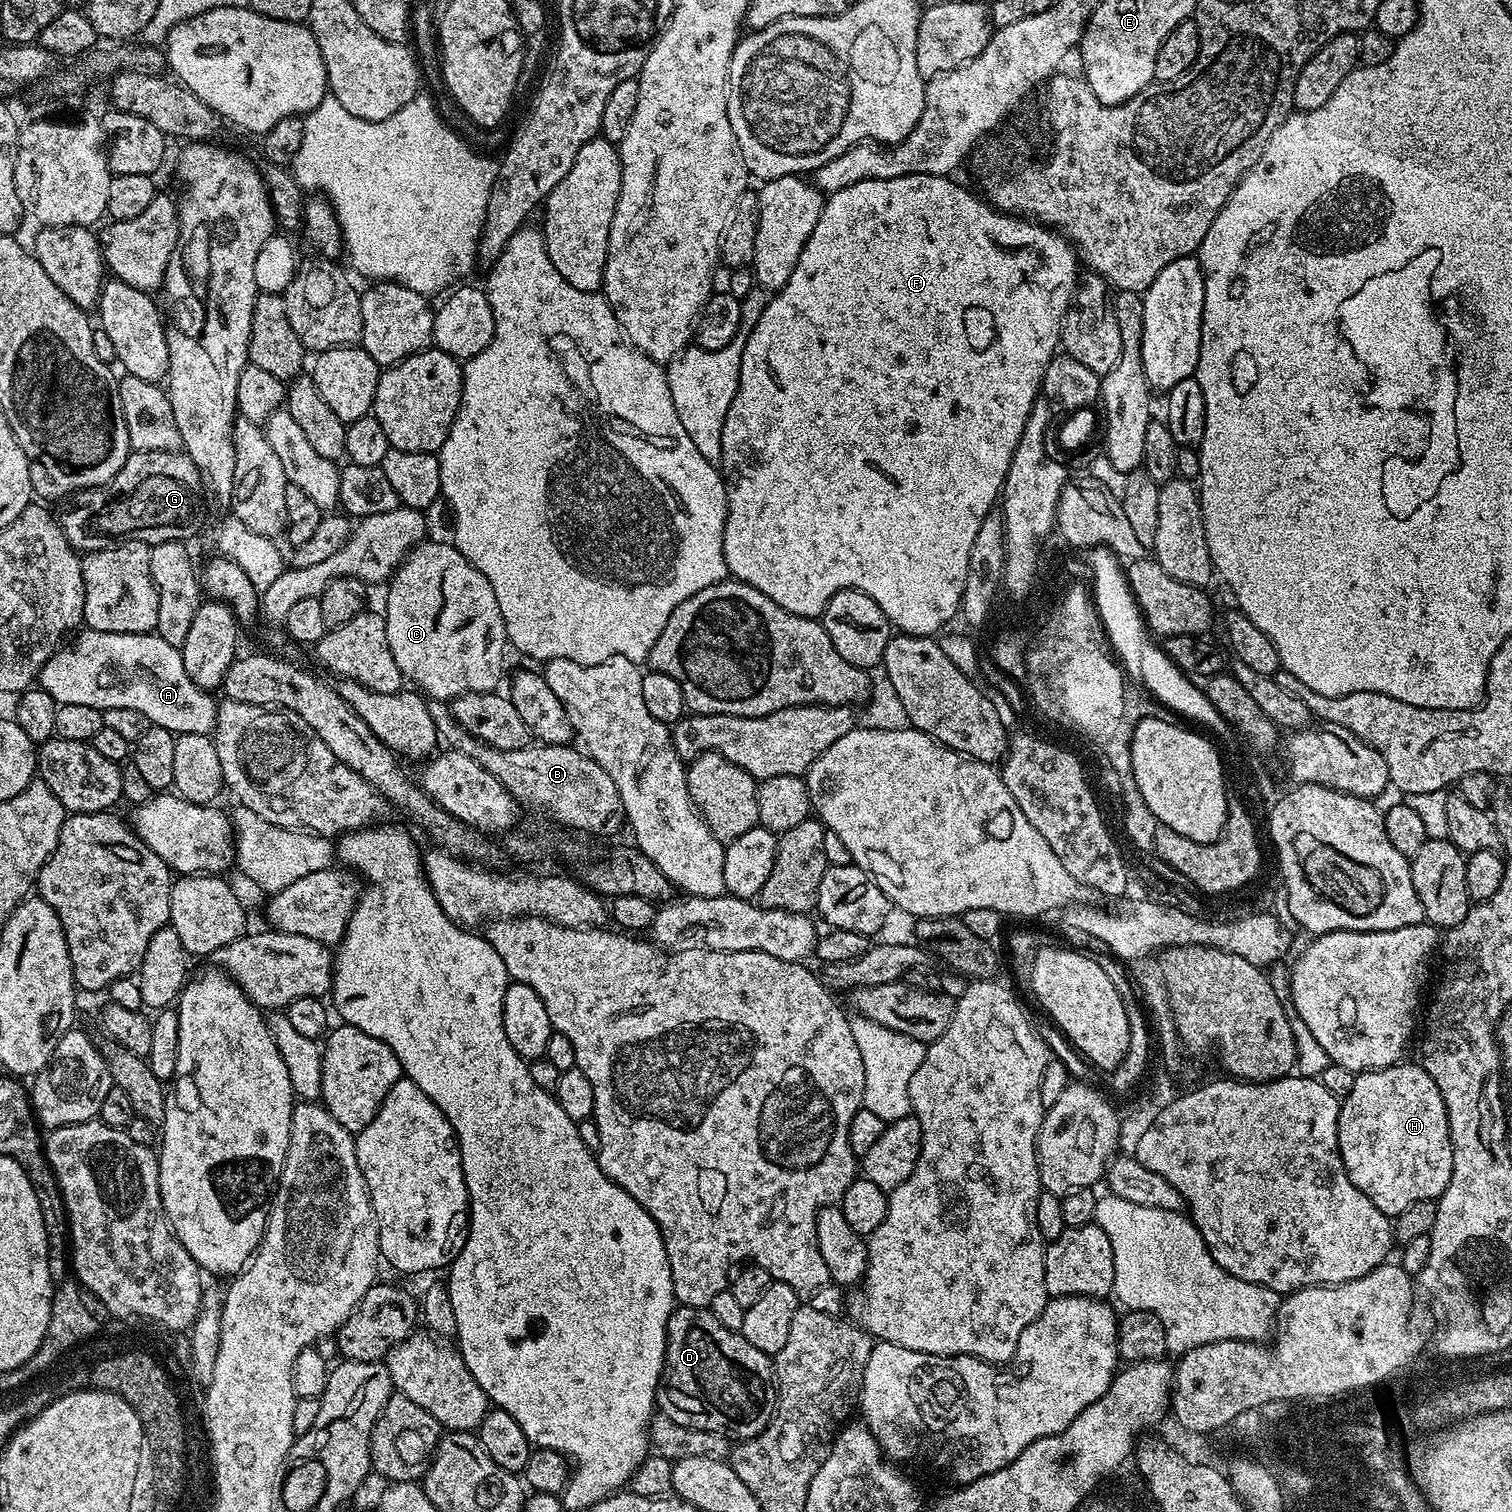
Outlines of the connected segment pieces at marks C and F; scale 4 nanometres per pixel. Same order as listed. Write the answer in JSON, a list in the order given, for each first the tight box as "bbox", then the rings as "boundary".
[{"bbox":[382,540,508,702],"boundary":[[[431,540],[412,549],[387,581],[388,597],[384,600],[382,615],[386,622],[390,654],[394,654],[394,662],[398,662],[398,670],[405,681],[413,680],[417,684],[413,685],[433,700],[451,702],[467,692],[499,689],[508,635],[502,610],[498,610],[498,598],[494,598],[494,586],[490,586],[482,573],[456,549],[455,543],[439,544]]]},{"bbox":[720,174,1078,637],"boundary":[[[910,174],[910,175],[909,175],[909,176],[903,176],[903,177],[902,177],[902,178],[878,178],[878,179],[877,179],[877,180],[863,180],[863,181],[862,181],[862,182],[854,182],[854,186],[846,186],[846,190],[838,190],[838,191],[837,191],[837,192],[833,192],[833,193],[831,193],[831,195],[829,195],[829,196],[828,196],[828,197],[827,197],[827,199],[825,199],[825,201],[824,201],[824,209],[823,209],[823,210],[822,210],[822,214],[821,214],[821,215],[820,215],[820,217],[819,217],[819,218],[818,218],[818,226],[814,226],[814,230],[813,230],[813,231],[812,231],[812,233],[811,233],[811,234],[810,234],[810,238],[809,238],[809,239],[808,239],[808,241],[807,241],[807,242],[806,242],[806,246],[802,246],[802,254],[798,254],[798,262],[797,262],[797,263],[796,263],[796,265],[795,265],[795,266],[794,266],[794,274],[790,274],[790,282],[786,282],[786,286],[782,286],[782,287],[781,287],[781,288],[780,288],[780,291],[779,291],[779,292],[777,292],[777,293],[775,293],[775,295],[773,295],[773,296],[772,296],[772,297],[771,297],[771,299],[769,299],[769,301],[768,301],[768,305],[767,305],[767,306],[766,306],[766,307],[764,307],[764,309],[763,309],[763,310],[762,310],[762,318],[758,318],[758,322],[757,322],[757,323],[756,323],[756,325],[755,325],[755,326],[754,326],[754,330],[750,330],[750,334],[749,334],[749,335],[748,335],[748,341],[747,341],[747,342],[746,342],[746,346],[745,346],[745,347],[744,347],[744,349],[743,349],[743,350],[742,350],[742,366],[741,366],[741,367],[740,367],[740,381],[739,381],[739,382],[738,382],[738,390],[737,390],[737,391],[736,391],[736,393],[735,393],[735,394],[734,394],[734,402],[730,402],[730,410],[728,410],[728,411],[727,411],[727,412],[726,412],[726,422],[724,422],[724,423],[723,423],[723,424],[722,424],[722,454],[721,454],[721,455],[720,455],[720,464],[721,464],[721,465],[722,465],[722,475],[723,475],[723,477],[724,477],[724,479],[725,479],[725,481],[726,481],[726,483],[727,483],[727,485],[728,485],[728,517],[727,517],[727,518],[726,518],[726,526],[725,526],[725,527],[724,527],[724,561],[725,561],[725,562],[726,562],[726,566],[727,566],[727,567],[728,567],[728,571],[729,571],[729,573],[731,573],[731,575],[732,575],[732,576],[733,576],[733,577],[735,577],[735,579],[738,579],[738,580],[740,580],[740,581],[742,581],[742,582],[743,582],[743,584],[749,584],[749,585],[750,585],[750,586],[754,586],[754,590],[762,590],[762,594],[766,594],[766,598],[770,598],[770,602],[778,602],[778,606],[782,606],[782,610],[786,610],[786,611],[787,611],[787,612],[789,612],[789,613],[790,613],[790,614],[798,614],[798,615],[799,615],[799,616],[810,616],[810,617],[813,617],[813,618],[820,618],[820,617],[823,617],[823,614],[824,614],[824,611],[825,611],[825,610],[826,610],[826,606],[827,606],[827,605],[828,605],[828,603],[829,603],[829,602],[830,602],[830,598],[834,598],[834,594],[838,594],[838,593],[839,593],[839,592],[841,592],[841,591],[842,591],[842,590],[846,590],[846,589],[847,589],[847,588],[853,588],[853,589],[854,589],[854,590],[858,590],[858,591],[859,591],[859,592],[864,592],[864,593],[866,593],[866,595],[868,595],[868,596],[869,596],[869,597],[870,597],[870,598],[874,598],[874,602],[878,602],[878,606],[882,606],[882,610],[883,610],[883,611],[884,611],[884,613],[885,613],[885,614],[886,614],[886,618],[887,618],[887,619],[888,619],[888,621],[889,621],[889,622],[891,622],[891,623],[892,623],[892,626],[893,626],[893,629],[896,629],[896,630],[899,630],[899,631],[900,631],[900,632],[901,632],[901,633],[904,633],[904,634],[907,634],[907,635],[910,635],[910,636],[930,636],[930,637],[935,637],[935,636],[936,636],[936,635],[937,635],[937,633],[939,633],[939,632],[940,632],[940,631],[941,631],[941,629],[940,629],[940,630],[939,630],[939,628],[940,628],[940,627],[942,627],[942,626],[943,626],[943,624],[948,624],[948,623],[950,623],[950,622],[951,622],[951,620],[952,620],[952,619],[954,619],[954,618],[955,618],[955,619],[957,619],[957,616],[958,616],[958,613],[959,613],[959,611],[960,611],[960,599],[961,599],[961,598],[962,598],[962,594],[963,594],[963,593],[964,593],[964,587],[965,587],[965,586],[966,586],[966,570],[967,570],[967,569],[968,569],[968,567],[969,567],[969,566],[970,566],[970,546],[974,546],[974,537],[975,537],[975,536],[976,536],[976,535],[977,535],[977,534],[978,534],[978,526],[982,526],[982,522],[983,522],[983,521],[984,521],[984,519],[986,519],[986,518],[987,518],[987,517],[988,517],[988,516],[989,516],[989,515],[990,515],[990,513],[991,513],[991,512],[992,512],[992,511],[993,511],[993,509],[995,509],[995,508],[992,508],[992,507],[994,507],[994,506],[995,506],[995,504],[996,504],[996,507],[997,507],[997,504],[998,504],[998,501],[999,501],[999,500],[1000,500],[1000,499],[1001,499],[1001,496],[1002,496],[1002,489],[1003,489],[1003,486],[1004,486],[1004,479],[1005,479],[1005,478],[1006,478],[1006,474],[1007,474],[1007,473],[1008,473],[1008,471],[1009,471],[1009,470],[1010,470],[1010,462],[1011,462],[1011,461],[1012,461],[1012,459],[1013,459],[1013,458],[1014,458],[1014,450],[1015,450],[1015,449],[1016,449],[1016,447],[1017,447],[1017,446],[1018,446],[1018,442],[1019,442],[1019,441],[1020,441],[1020,439],[1021,439],[1021,438],[1022,438],[1022,430],[1023,430],[1023,429],[1024,429],[1024,427],[1025,427],[1025,426],[1026,426],[1026,420],[1027,420],[1027,419],[1028,419],[1028,418],[1030,418],[1030,410],[1031,410],[1031,409],[1032,409],[1032,407],[1033,407],[1033,406],[1034,406],[1034,402],[1035,402],[1035,401],[1036,401],[1036,400],[1037,400],[1037,399],[1038,399],[1038,397],[1039,397],[1039,396],[1040,396],[1040,395],[1041,395],[1041,392],[1042,392],[1042,389],[1043,389],[1043,386],[1044,386],[1044,375],[1045,375],[1045,374],[1046,374],[1046,366],[1047,366],[1047,365],[1048,365],[1048,363],[1049,363],[1049,362],[1050,362],[1050,361],[1051,361],[1051,360],[1052,360],[1052,357],[1053,357],[1053,356],[1055,356],[1055,355],[1057,355],[1057,352],[1058,352],[1058,349],[1059,349],[1059,348],[1060,348],[1060,347],[1061,347],[1061,344],[1062,344],[1062,325],[1063,325],[1063,323],[1064,323],[1064,321],[1065,321],[1065,319],[1066,319],[1066,317],[1067,317],[1067,315],[1068,315],[1068,313],[1069,313],[1069,311],[1070,311],[1070,309],[1071,309],[1071,308],[1072,308],[1072,307],[1073,307],[1073,304],[1074,304],[1074,297],[1075,297],[1075,295],[1076,295],[1076,293],[1077,293],[1077,291],[1078,291],[1078,276],[1077,276],[1077,280],[1076,280],[1076,260],[1077,260],[1077,264],[1078,264],[1078,253],[1077,253],[1077,251],[1076,251],[1076,249],[1075,249],[1075,248],[1073,248],[1073,247],[1072,247],[1072,245],[1071,245],[1071,244],[1069,244],[1069,243],[1068,243],[1068,240],[1067,240],[1067,239],[1066,239],[1066,238],[1065,238],[1065,236],[1061,236],[1061,235],[1060,235],[1060,233],[1059,233],[1059,231],[1056,231],[1056,230],[1053,230],[1053,229],[1052,229],[1052,228],[1051,228],[1051,227],[1048,227],[1048,226],[1045,226],[1045,225],[1043,225],[1043,224],[1041,224],[1041,223],[1039,223],[1039,222],[1037,222],[1037,221],[1036,221],[1036,220],[1035,220],[1035,219],[1032,219],[1032,218],[1021,218],[1021,217],[1020,217],[1020,216],[1019,216],[1019,215],[1016,215],[1016,214],[1009,214],[1009,213],[1006,213],[1006,212],[1002,212],[1002,211],[1000,211],[1000,209],[998,209],[998,208],[993,208],[993,207],[992,207],[992,205],[991,205],[991,204],[989,204],[989,203],[988,203],[988,201],[987,201],[987,199],[984,199],[984,198],[981,198],[981,197],[980,197],[980,200],[979,200],[979,198],[978,198],[978,197],[976,197],[976,196],[975,196],[975,194],[974,194],[974,193],[972,193],[972,192],[971,192],[971,190],[970,190],[970,189],[968,189],[968,188],[963,188],[963,186],[962,186],[962,185],[960,185],[960,184],[955,184],[955,182],[954,182],[954,181],[955,181],[955,179],[952,179],[952,178],[949,178],[949,177],[946,177],[946,176],[931,176],[931,175],[930,175],[930,174]]]}]

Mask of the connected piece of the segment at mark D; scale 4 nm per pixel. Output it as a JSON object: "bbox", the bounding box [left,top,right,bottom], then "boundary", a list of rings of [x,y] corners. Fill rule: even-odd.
{"bbox":[656,1307,776,1438],"boundary":[[[673,1307],[668,1319],[664,1371],[656,1389],[656,1403],[663,1415],[678,1422],[678,1426],[723,1432],[729,1438],[751,1438],[767,1430],[776,1412],[776,1393],[773,1357],[758,1350],[758,1346],[750,1346],[739,1331],[722,1326],[709,1309]]]}

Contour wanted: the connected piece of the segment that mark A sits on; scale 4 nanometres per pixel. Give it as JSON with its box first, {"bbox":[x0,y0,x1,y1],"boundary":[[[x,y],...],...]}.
{"bbox":[38,627,218,736],"boundary":[[[85,627],[80,634],[73,644],[65,643],[45,662],[38,677],[39,687],[44,688],[57,705],[94,706],[101,710],[125,707],[144,715],[149,725],[165,728],[173,734],[207,736],[215,733],[218,700],[212,697],[215,695],[211,691],[190,682],[190,674],[186,674],[186,666],[182,666],[179,648],[170,646],[170,642],[152,632],[103,632]]]}

